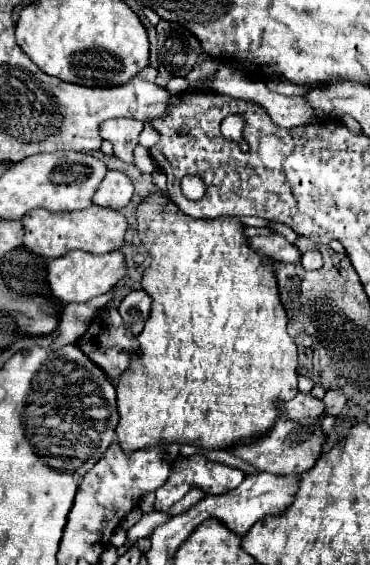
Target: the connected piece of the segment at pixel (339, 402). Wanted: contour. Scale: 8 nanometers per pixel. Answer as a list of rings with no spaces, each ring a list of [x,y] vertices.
[[[339,389],[327,391],[323,401],[327,405],[327,415],[339,415],[343,411],[343,407],[347,405],[347,397],[343,397],[343,393],[339,393]]]

